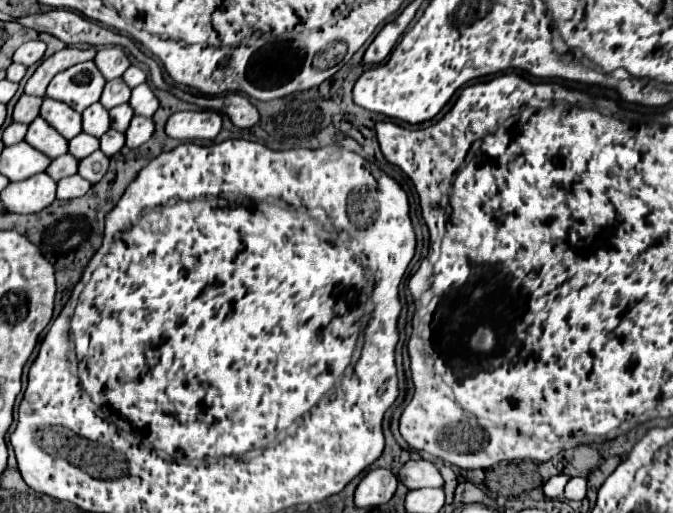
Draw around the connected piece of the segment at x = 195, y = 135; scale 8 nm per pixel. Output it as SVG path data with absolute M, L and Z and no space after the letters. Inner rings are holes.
M213 110L175 112L167 120L167 134L177 140L213 140L221 130L221 114Z

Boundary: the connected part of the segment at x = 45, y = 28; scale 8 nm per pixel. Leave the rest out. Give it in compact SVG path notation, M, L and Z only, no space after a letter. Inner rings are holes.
M56 8L51 10L51 12L45 12L45 14L35 14L35 16L29 16L29 28L35 28L35 30L41 30L41 32L47 32L47 34L53 34L55 38L59 38L59 40L63 40L65 44L93 44L93 46L125 46L139 62L145 62L149 68L151 68L151 78L153 78L153 84L157 86L157 88L171 88L167 82L165 82L165 78L163 78L163 70L161 70L161 66L153 60L153 58L149 58L149 56L145 56L139 48L137 48L137 44L129 38L129 36L125 36L125 34L119 34L119 32L113 32L111 28L105 28L105 26L101 26L101 24L97 24L97 22L91 22L91 20L87 20L87 18L83 18L83 16L79 16L79 14L75 14L75 12L71 12L68 9Z

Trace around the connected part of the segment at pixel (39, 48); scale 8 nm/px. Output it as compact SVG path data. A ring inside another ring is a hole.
M33 40L33 42L25 42L23 46L17 48L15 56L13 56L13 62L19 62L19 64L25 64L25 66L31 66L35 62L39 62L45 54L45 42L41 40Z

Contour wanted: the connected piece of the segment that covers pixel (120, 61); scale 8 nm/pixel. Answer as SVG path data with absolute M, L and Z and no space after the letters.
M101 48L95 56L95 64L105 76L105 80L115 80L123 76L125 70L131 66L123 48Z

